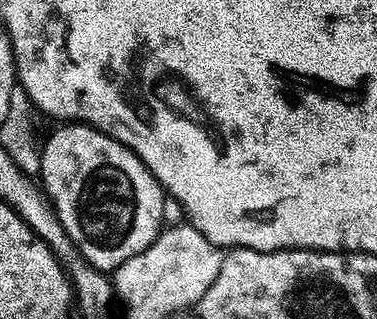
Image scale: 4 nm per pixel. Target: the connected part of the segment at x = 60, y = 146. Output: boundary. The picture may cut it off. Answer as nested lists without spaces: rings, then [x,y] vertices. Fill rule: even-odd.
[[[65,122],[52,136],[43,140],[41,167],[38,174],[42,190],[56,211],[58,221],[82,253],[82,257],[97,270],[111,273],[156,240],[162,230],[166,192],[152,174],[126,145],[114,141],[106,133],[85,123]]]

